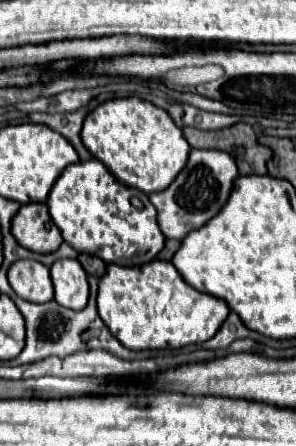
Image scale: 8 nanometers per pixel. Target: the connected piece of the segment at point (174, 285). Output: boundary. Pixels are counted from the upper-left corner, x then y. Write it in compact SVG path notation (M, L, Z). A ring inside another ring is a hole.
M155 259L151 263L139 267L121 267L121 265L107 265L105 275L99 279L99 295L97 295L99 317L109 327L109 331L129 349L179 349L191 343L203 343L215 335L221 323L229 315L227 303L213 295L201 293L193 289L189 283L183 281L179 271L171 261Z

